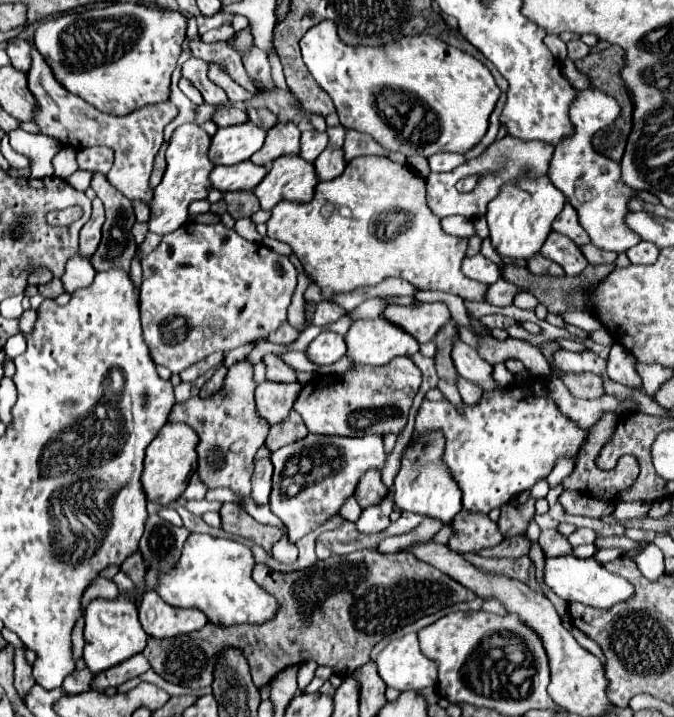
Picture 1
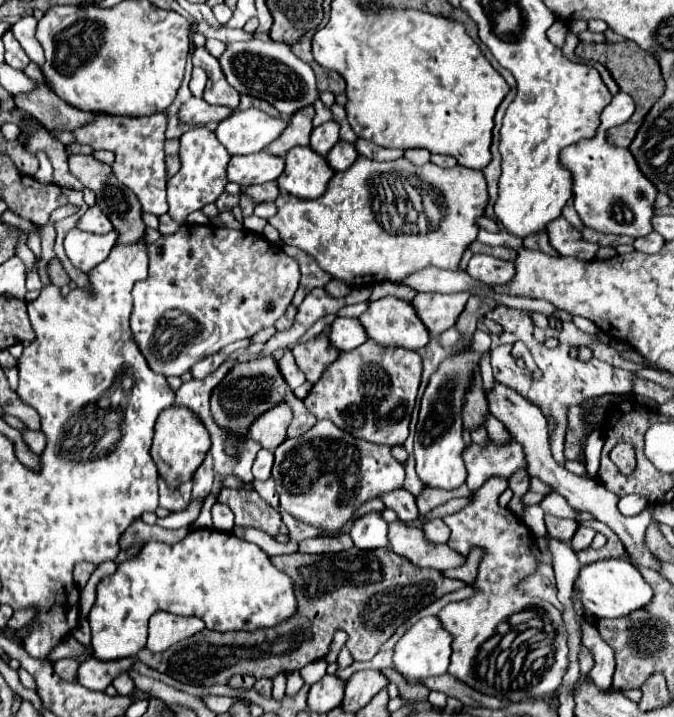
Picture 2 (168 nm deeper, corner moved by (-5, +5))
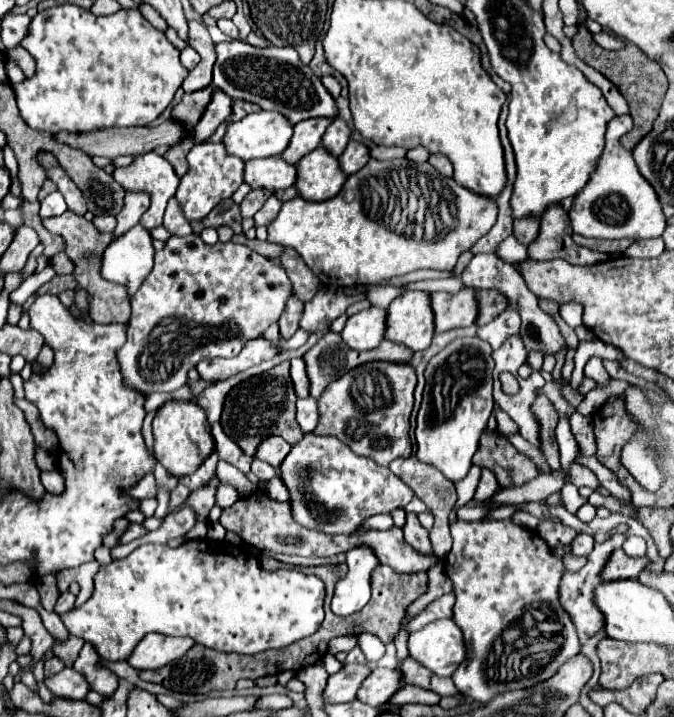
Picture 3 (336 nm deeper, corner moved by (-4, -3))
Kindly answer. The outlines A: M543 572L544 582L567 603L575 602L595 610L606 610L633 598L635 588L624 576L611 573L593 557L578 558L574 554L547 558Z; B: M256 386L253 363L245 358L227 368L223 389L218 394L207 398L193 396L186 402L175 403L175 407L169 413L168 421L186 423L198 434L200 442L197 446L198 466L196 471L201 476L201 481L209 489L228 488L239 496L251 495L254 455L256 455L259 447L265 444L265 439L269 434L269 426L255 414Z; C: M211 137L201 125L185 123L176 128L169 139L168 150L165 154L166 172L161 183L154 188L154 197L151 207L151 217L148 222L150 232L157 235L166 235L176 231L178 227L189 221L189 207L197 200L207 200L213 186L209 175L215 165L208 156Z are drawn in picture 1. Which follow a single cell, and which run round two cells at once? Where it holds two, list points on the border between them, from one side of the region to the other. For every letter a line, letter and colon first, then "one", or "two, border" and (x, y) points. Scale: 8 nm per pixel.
A: one
B: one
C: one

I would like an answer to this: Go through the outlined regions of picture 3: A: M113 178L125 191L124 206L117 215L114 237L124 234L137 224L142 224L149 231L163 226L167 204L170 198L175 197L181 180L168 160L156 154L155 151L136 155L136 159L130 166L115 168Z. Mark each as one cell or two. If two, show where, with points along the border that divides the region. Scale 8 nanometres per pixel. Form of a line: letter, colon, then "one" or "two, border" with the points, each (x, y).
A: two, border (125, 191), (128, 189), (143, 190), (150, 198), (149, 206), (139, 218), (139, 223)

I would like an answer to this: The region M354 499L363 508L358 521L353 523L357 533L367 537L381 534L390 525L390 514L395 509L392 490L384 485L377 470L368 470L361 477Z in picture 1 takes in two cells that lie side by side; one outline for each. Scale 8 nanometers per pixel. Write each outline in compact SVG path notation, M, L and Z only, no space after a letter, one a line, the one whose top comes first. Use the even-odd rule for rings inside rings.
M368 470L361 477L357 491L354 492L354 499L362 508L377 506L389 497L392 490L384 485L380 473L377 470Z
M389 494L382 504L363 508L358 521L353 523L357 533L367 537L373 537L374 534L381 534L390 525L390 514L395 509L393 494Z

